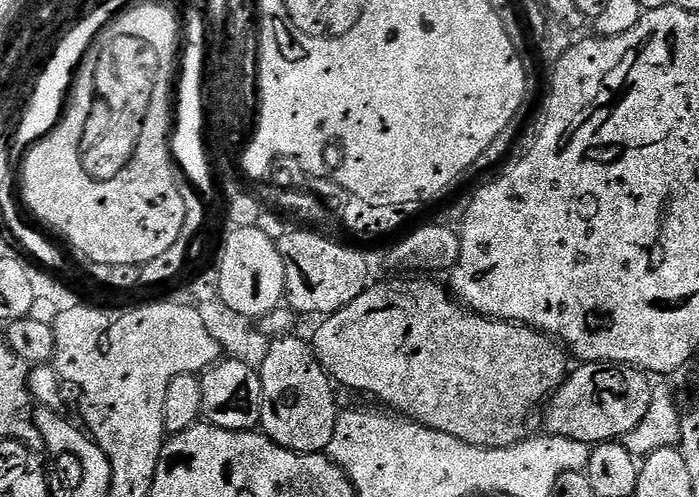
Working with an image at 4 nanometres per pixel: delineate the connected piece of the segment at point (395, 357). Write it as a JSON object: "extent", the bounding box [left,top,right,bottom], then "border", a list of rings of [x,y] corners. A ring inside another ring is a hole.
{"extent":[310,279,570,448],"border":[[[424,279],[428,280],[392,280],[389,284],[373,283],[365,288],[358,298],[354,298],[354,302],[350,302],[345,308],[333,312],[330,316],[323,317],[319,321],[320,329],[317,330],[316,337],[311,337],[310,340],[316,357],[320,359],[320,364],[341,389],[342,387],[353,388],[356,392],[365,392],[366,395],[389,404],[384,406],[391,409],[393,413],[414,420],[418,424],[425,424],[426,427],[438,430],[442,434],[450,434],[470,446],[508,448],[511,444],[517,444],[519,440],[529,439],[528,427],[531,426],[532,419],[535,416],[537,419],[542,405],[564,383],[570,371],[569,353],[553,337],[537,332],[535,328],[527,328],[525,324],[513,324],[511,320],[492,320],[489,316],[480,316],[471,308],[464,307],[445,285],[444,289],[442,285],[432,281],[435,279]]]}

